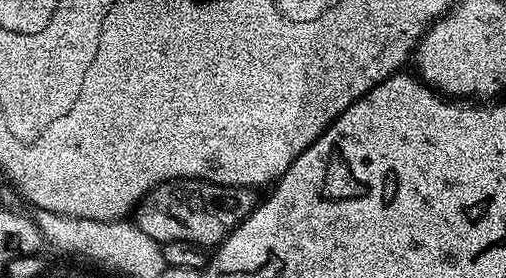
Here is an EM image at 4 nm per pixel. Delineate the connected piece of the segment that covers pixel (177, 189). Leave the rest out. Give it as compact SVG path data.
M162 181L139 198L133 210L133 224L149 239L188 241L204 247L218 247L232 229L254 211L256 190L245 185L213 185L210 181Z

